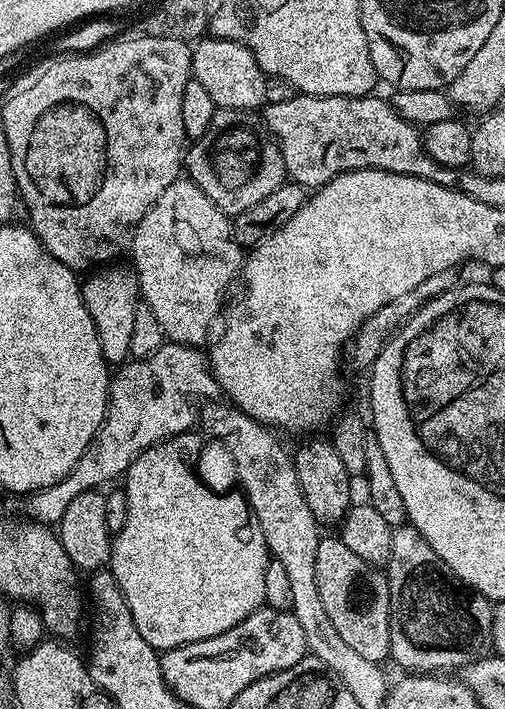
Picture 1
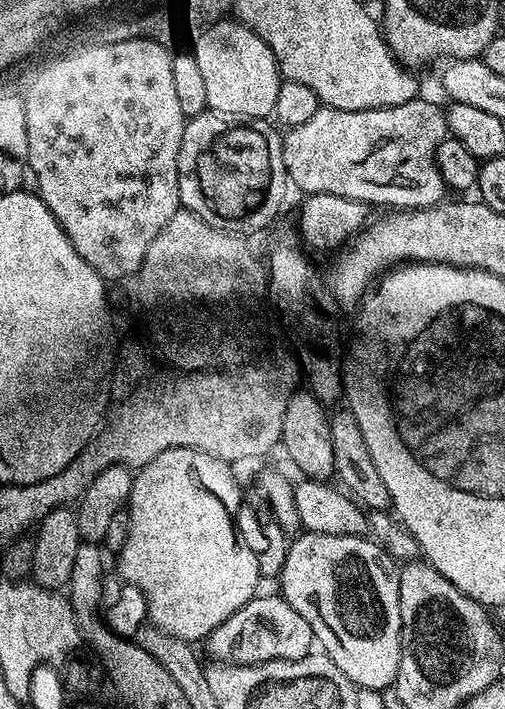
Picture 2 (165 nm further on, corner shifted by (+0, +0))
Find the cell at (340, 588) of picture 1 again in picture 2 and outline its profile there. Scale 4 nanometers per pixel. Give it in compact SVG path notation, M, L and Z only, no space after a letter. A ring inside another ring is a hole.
M301 531L289 543L286 562L280 571L278 583L279 595L283 596L290 606L294 606L294 610L298 610L298 614L302 614L306 622L310 622L315 643L324 647L321 648L323 655L330 657L334 666L338 666L338 670L346 674L351 684L355 684L357 689L377 690L391 689L395 685L400 661L402 626L398 602L400 573L397 561L393 560L375 539Z

